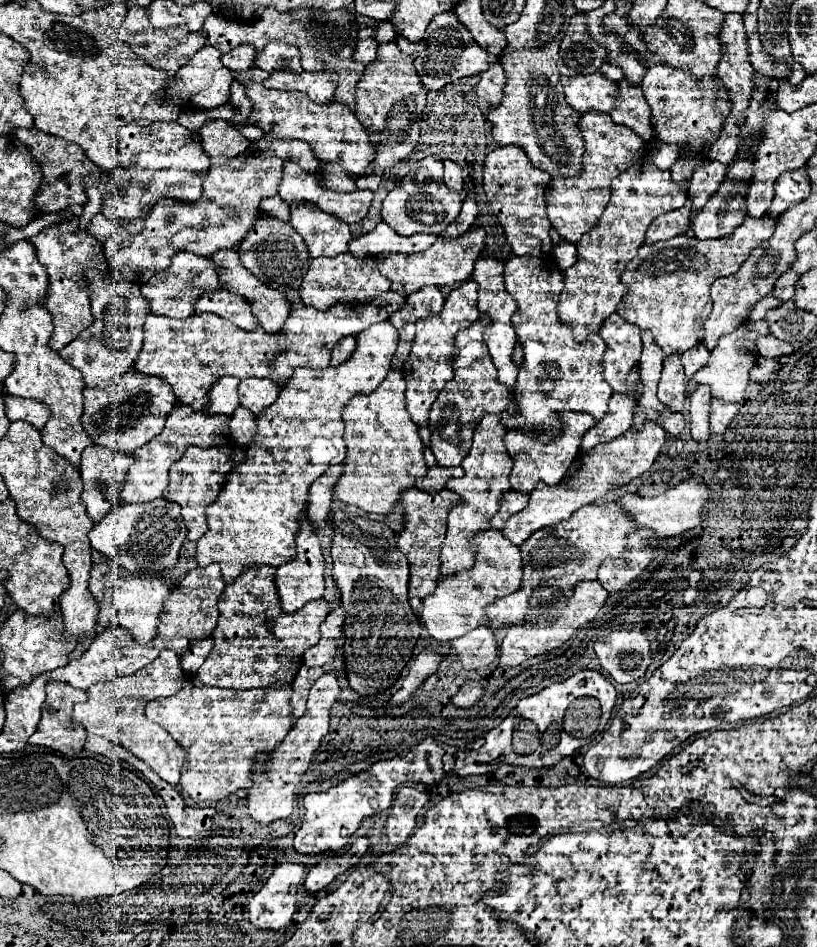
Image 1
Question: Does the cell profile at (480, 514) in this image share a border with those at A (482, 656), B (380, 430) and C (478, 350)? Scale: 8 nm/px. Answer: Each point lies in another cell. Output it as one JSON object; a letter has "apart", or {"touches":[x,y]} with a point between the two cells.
{"A":"apart","B":"apart","C":{"touches":[473,432]}}

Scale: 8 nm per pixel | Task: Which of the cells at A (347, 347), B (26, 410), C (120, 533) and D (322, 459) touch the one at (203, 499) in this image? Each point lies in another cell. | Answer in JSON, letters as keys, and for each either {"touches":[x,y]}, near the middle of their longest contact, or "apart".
{"A":"apart","B":"apart","C":{"touches":[180,512]},"D":{"touches":[212,503]}}

